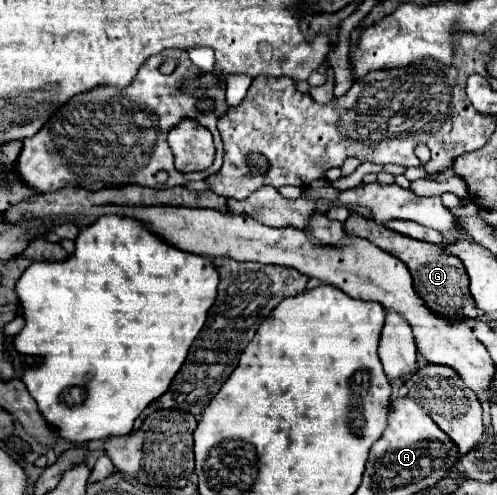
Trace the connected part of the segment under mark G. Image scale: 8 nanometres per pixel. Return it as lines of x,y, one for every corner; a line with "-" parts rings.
351,214
351,218
345,222
345,232
373,242
381,250
385,250
391,256
405,262
405,266
409,268
409,272
413,276
415,292
419,294
419,298
423,298
423,302
427,304
427,308
431,308
431,312
435,312
447,320
477,320
479,318
475,300
471,298
471,292
469,292
469,282
467,282
467,272
463,270
463,262
459,262
459,258
451,258
441,246
413,240
413,238
393,232
385,226
369,222
357,214

